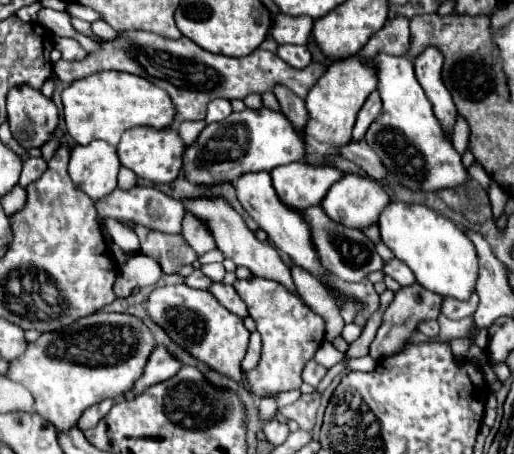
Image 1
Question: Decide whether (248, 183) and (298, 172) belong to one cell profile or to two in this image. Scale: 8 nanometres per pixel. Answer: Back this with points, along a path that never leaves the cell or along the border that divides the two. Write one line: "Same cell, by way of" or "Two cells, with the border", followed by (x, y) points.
Two cells, with the border (270, 173), (272, 186), (276, 190), (278, 198), (281, 199), (282, 204), (285, 204), (288, 208), (301, 211)

